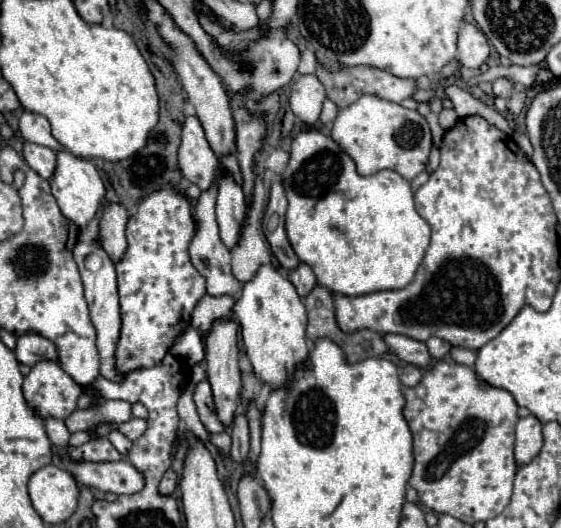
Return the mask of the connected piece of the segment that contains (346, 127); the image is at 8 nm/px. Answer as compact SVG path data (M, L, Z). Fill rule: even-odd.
M364 94L354 104L338 112L332 126L332 140L338 142L340 148L354 160L358 174L370 176L388 168L406 180L424 172L432 148L432 136L424 116L416 110L406 110L400 104L380 100L370 94Z

